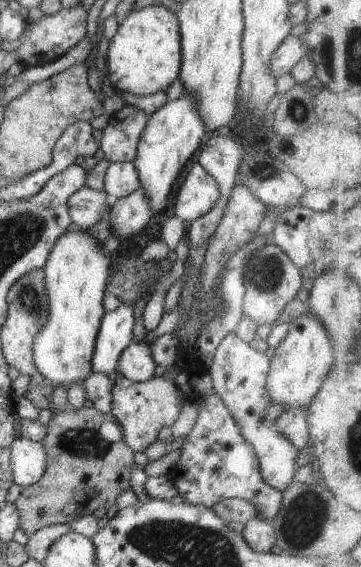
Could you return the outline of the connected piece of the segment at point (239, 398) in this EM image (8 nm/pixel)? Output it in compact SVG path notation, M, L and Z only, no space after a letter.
M229 332L215 348L207 370L212 379L212 390L221 398L231 417L239 423L237 427L241 427L243 439L253 446L264 483L282 492L295 475L298 450L278 434L271 420L261 421L265 407L271 405L264 388L268 367L269 358L263 352L252 349L234 332Z

